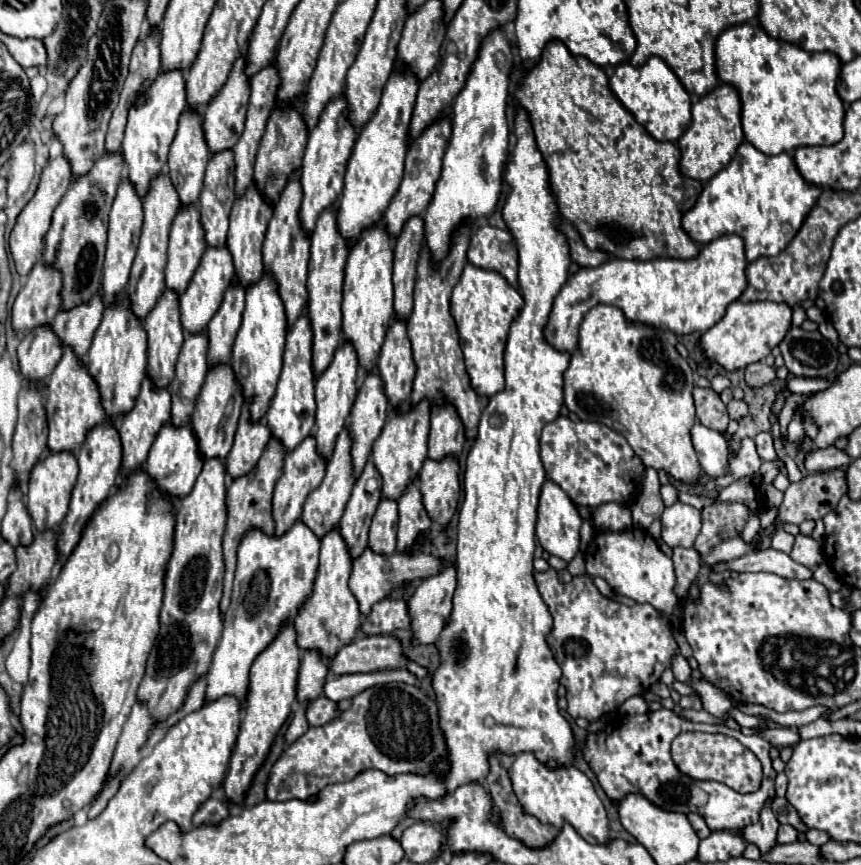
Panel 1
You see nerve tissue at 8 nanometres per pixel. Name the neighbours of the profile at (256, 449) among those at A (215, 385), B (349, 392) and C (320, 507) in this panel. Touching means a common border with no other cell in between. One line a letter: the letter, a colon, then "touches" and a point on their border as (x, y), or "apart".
A: touches (235, 432)
B: apart
C: apart

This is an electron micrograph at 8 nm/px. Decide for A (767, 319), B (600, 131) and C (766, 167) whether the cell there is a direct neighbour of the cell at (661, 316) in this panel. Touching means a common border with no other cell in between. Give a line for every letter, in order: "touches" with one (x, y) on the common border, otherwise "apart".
A: touches (720, 317)
B: touches (655, 258)
C: touches (729, 234)

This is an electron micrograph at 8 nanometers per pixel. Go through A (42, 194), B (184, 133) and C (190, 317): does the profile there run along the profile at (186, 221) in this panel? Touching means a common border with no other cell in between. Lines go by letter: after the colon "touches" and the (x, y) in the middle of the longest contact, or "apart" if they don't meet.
A: apart
B: touches (188, 206)
C: touches (194, 271)

